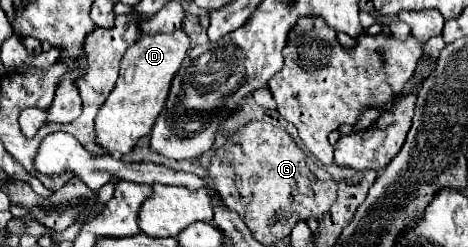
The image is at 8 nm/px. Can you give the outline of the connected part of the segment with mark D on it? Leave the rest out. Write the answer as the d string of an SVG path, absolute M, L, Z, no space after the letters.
M183 29L167 35L141 35L141 39L127 49L121 59L121 73L115 89L101 105L95 117L95 143L109 155L133 151L151 131L153 119L165 107L165 95L169 93L169 83L179 71L185 53L189 51L189 35Z

